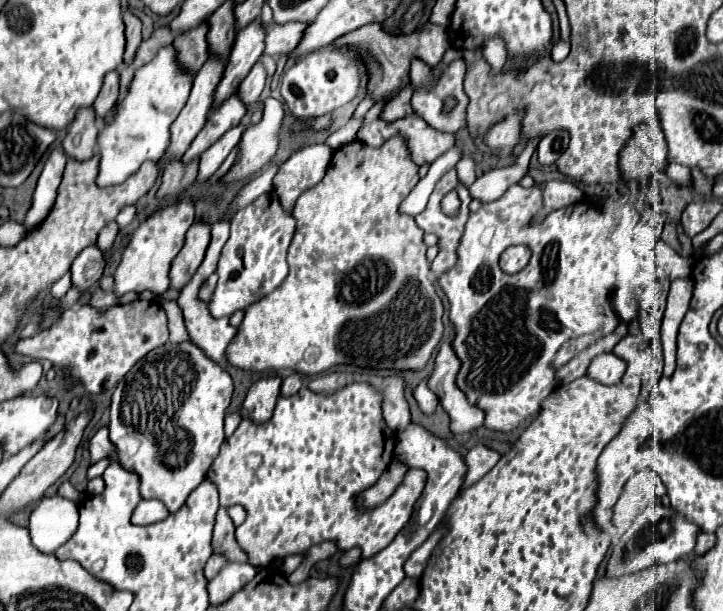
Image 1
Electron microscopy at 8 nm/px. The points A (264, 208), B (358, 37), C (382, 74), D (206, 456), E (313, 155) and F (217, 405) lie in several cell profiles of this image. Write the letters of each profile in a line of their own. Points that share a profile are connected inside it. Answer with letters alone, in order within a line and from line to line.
A
B C
D F
E

